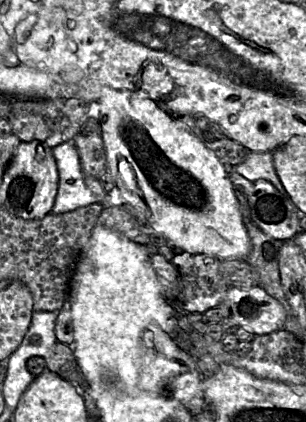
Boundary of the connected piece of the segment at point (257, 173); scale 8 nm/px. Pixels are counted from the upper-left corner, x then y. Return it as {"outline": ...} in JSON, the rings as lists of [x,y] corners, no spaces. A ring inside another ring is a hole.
{"outline":[[[249,151],[245,160],[236,165],[233,171],[251,182],[267,180],[280,192],[287,194],[276,174],[271,152]]]}

